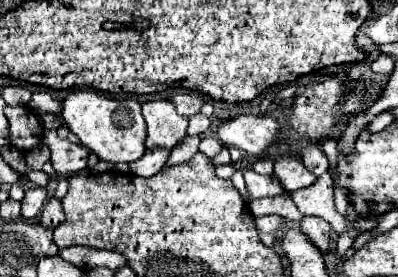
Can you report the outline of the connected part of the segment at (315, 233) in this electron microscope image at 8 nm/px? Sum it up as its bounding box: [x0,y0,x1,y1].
[298,216,330,254]

